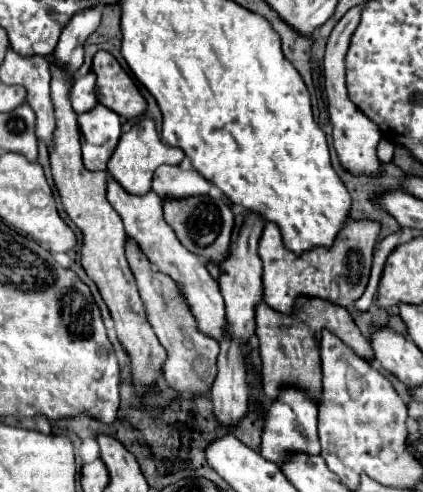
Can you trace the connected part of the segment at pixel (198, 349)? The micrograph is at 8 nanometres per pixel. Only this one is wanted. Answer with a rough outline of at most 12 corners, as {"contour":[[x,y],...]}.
{"contour":[[125,244],[149,322],[181,396],[209,394],[219,344],[205,338],[179,286]]}

